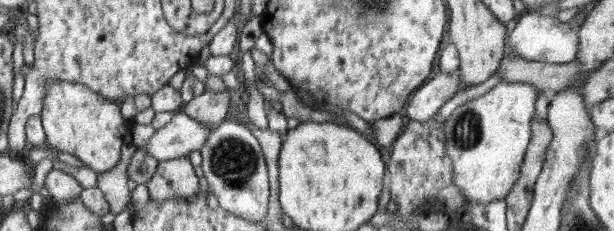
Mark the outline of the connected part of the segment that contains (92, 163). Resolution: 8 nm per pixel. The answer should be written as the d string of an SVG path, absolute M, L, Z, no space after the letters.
M51 81L45 90L45 105L39 115L46 134L43 151L50 154L69 152L78 157L83 166L98 174L114 169L119 156L122 156L121 146L125 142L121 136L129 134L129 128L119 112L121 104L113 104L109 98L79 82Z

